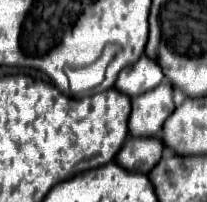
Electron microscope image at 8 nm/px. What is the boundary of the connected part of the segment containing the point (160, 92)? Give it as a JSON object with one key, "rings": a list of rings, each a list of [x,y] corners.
{"rings":[[[166,80],[154,90],[132,98],[128,128],[134,136],[158,136],[166,118],[174,112],[174,86]]]}

